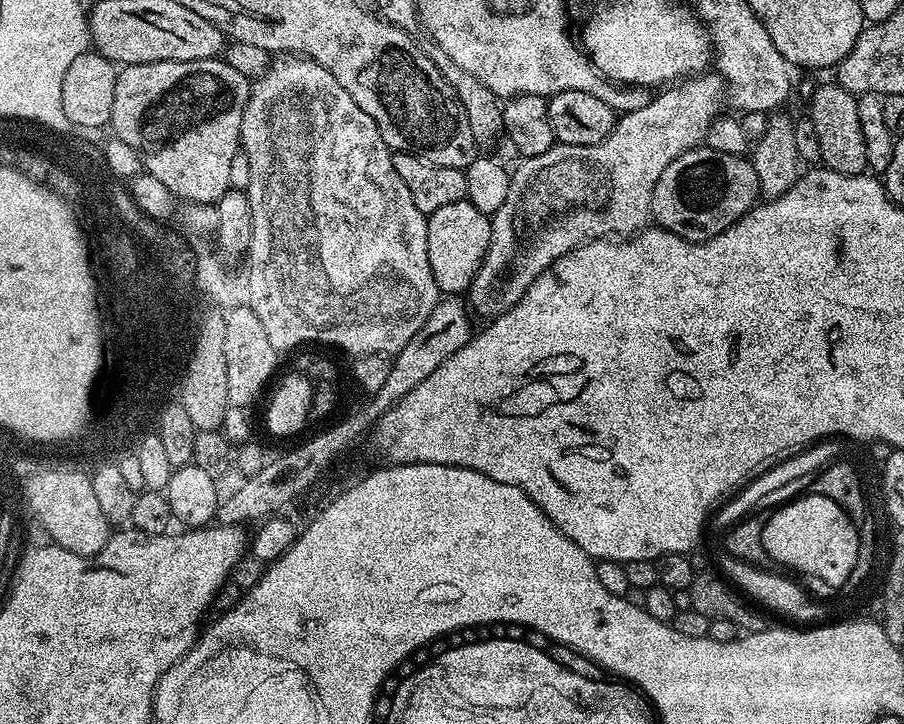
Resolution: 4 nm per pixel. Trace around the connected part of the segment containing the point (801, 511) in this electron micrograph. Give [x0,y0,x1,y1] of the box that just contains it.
[762,495,860,590]

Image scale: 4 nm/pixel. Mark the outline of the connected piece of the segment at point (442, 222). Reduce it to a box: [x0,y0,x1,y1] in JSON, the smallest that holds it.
[426,199,492,294]

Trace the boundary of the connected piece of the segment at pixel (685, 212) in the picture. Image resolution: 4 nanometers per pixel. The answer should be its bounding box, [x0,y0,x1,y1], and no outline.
[650,146,759,242]

